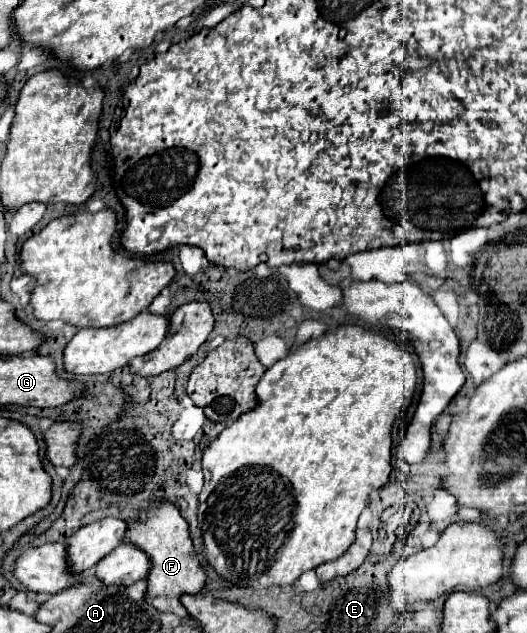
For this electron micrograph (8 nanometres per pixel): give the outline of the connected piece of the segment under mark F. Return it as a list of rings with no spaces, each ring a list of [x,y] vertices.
[[[155,499],[151,507],[133,523],[129,523],[125,531],[125,543],[145,551],[151,561],[145,601],[151,603],[157,611],[175,613],[179,617],[187,617],[185,607],[181,605],[181,595],[197,595],[205,585],[205,571],[199,565],[199,559],[193,551],[193,543],[189,537],[187,521],[181,517],[179,509],[167,499]]]

